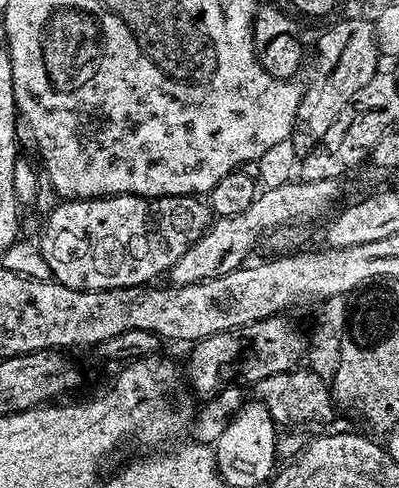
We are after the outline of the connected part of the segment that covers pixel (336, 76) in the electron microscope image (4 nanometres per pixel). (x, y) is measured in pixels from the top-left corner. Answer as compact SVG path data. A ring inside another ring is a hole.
M343 17L336 25L329 26L320 35L319 58L315 61L315 74L312 75L311 82L303 89L303 98L297 107L293 131L289 138L299 154L313 151L313 147L317 147L317 143L321 143L321 139L325 139L325 131L329 131L329 127L333 127L333 122L337 120L337 115L341 115L341 111L347 106L349 99L353 99L353 95L357 95L357 91L361 91L361 87L365 87L365 83L369 83L369 79L373 79L373 75L380 72L379 61L381 62L381 54L379 44L375 41L375 26L370 21Z

